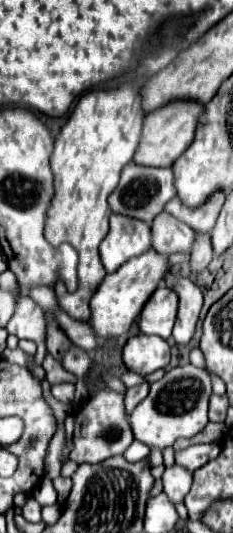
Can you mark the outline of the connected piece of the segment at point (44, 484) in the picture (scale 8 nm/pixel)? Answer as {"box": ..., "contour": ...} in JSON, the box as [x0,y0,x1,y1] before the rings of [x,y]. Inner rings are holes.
{"box":[33,477,57,507],"contour":[[[43,477],[43,479],[41,479],[41,483],[37,485],[37,489],[35,489],[33,495],[35,495],[35,499],[39,501],[41,507],[45,507],[45,505],[53,505],[53,503],[57,501],[57,493],[55,493],[53,483],[51,483],[49,477]]]}

